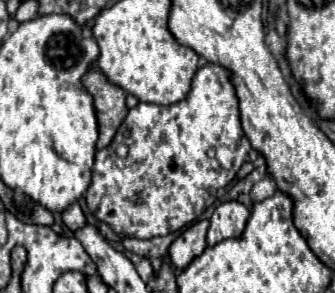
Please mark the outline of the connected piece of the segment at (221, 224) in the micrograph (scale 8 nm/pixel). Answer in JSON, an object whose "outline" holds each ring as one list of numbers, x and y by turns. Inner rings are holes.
{"outline":[[232,200,232,202,220,204,210,218,208,246,214,246,228,238,238,238,244,232,248,216,250,216,250,210,240,202]]}

